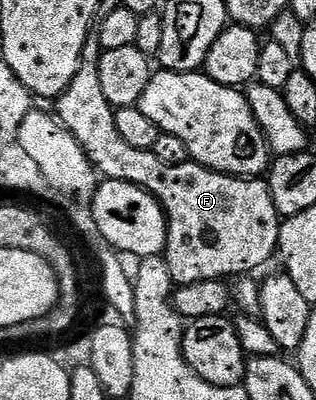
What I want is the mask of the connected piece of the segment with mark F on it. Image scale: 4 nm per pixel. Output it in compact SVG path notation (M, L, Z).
M89 40L84 45L84 60L80 64L78 76L74 78L66 93L61 94L55 103L55 113L59 122L77 138L81 148L88 154L89 160L105 179L113 178L140 186L155 196L168 216L168 243L164 246L162 257L170 268L170 276L177 287L186 284L198 284L202 280L232 280L237 276L251 275L251 270L264 266L277 253L280 245L282 219L274 204L267 181L263 177L238 178L235 174L220 174L216 170L207 170L199 162L186 164L166 164L158 160L152 150L134 148L126 144L122 132L118 132L116 110L106 100L102 92L100 75L100 56L102 47L99 41Z

